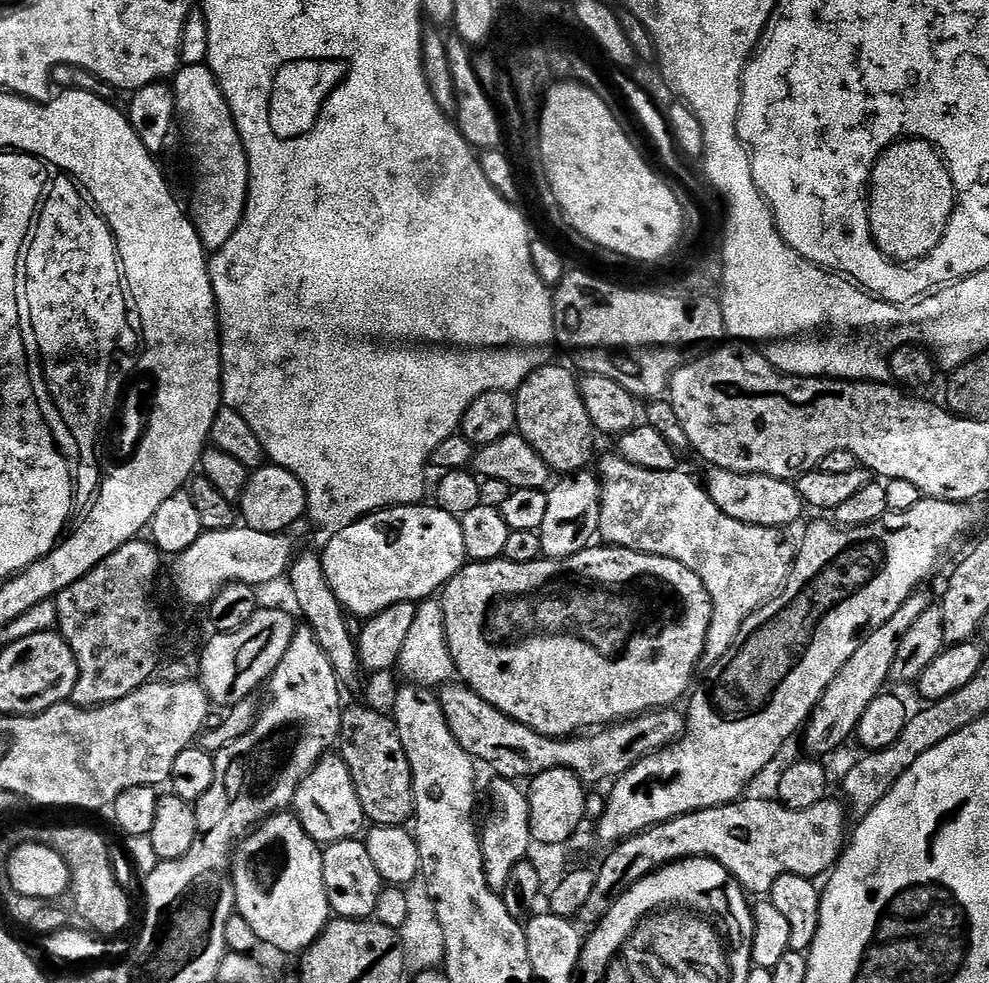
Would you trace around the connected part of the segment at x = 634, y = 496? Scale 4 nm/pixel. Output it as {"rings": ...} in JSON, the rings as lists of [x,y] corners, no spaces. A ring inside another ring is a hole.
{"rings":[[[612,454],[598,467],[600,481],[600,530],[599,539],[605,545],[614,548],[629,548],[635,552],[645,552],[651,556],[674,558],[674,562],[682,562],[706,586],[712,603],[712,621],[706,636],[706,646],[700,659],[700,668],[712,670],[727,657],[728,651],[738,638],[738,630],[766,602],[770,602],[784,588],[792,564],[796,561],[797,545],[792,544],[789,534],[782,528],[763,528],[753,524],[743,524],[718,510],[708,496],[708,489],[692,476],[681,470],[659,472],[646,470],[642,466],[634,466],[626,462],[619,454]]]}

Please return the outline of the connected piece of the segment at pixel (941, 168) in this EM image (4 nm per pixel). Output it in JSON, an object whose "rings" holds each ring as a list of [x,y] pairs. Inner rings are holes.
{"rings":[[[901,138],[876,159],[866,199],[868,221],[876,248],[882,250],[882,254],[890,260],[911,262],[921,260],[938,246],[938,242],[942,242],[942,234],[946,234],[946,226],[956,209],[956,187],[944,157],[936,151],[935,146],[924,140]]]}

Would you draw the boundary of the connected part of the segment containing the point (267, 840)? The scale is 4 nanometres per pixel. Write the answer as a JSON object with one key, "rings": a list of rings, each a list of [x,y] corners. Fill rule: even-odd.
{"rings":[[[277,814],[239,841],[230,869],[230,896],[235,911],[250,924],[257,941],[280,952],[303,953],[330,923],[330,909],[324,885],[324,854],[321,845],[306,834],[292,814]]]}

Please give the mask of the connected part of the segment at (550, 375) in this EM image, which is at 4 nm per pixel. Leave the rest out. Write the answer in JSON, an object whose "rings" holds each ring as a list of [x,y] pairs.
{"rings":[[[549,362],[543,368],[536,368],[526,382],[516,389],[516,426],[519,435],[524,437],[556,474],[567,474],[585,467],[588,455],[592,452],[592,436],[594,429],[590,422],[590,414],[586,414],[586,402],[582,402],[582,394],[578,383],[578,376],[571,367],[563,368],[557,362]]]}

